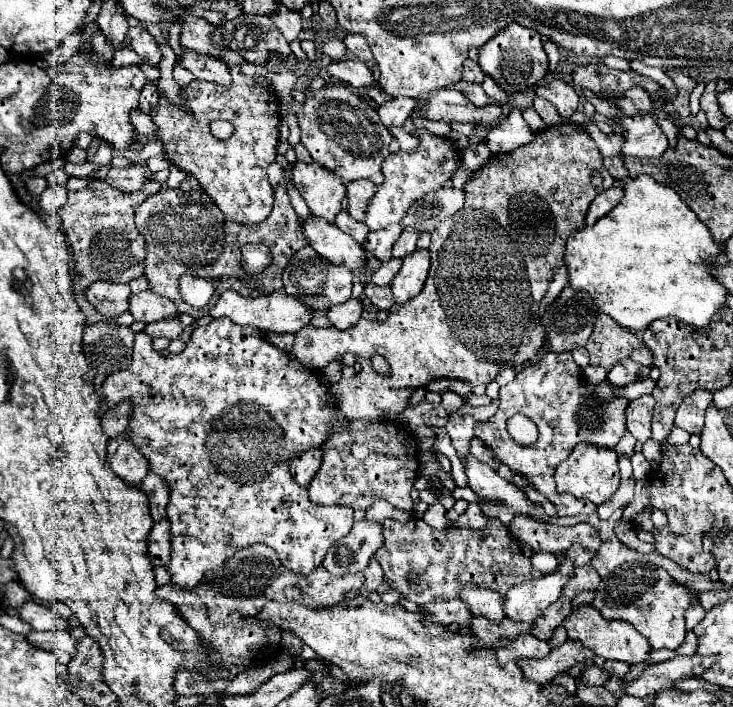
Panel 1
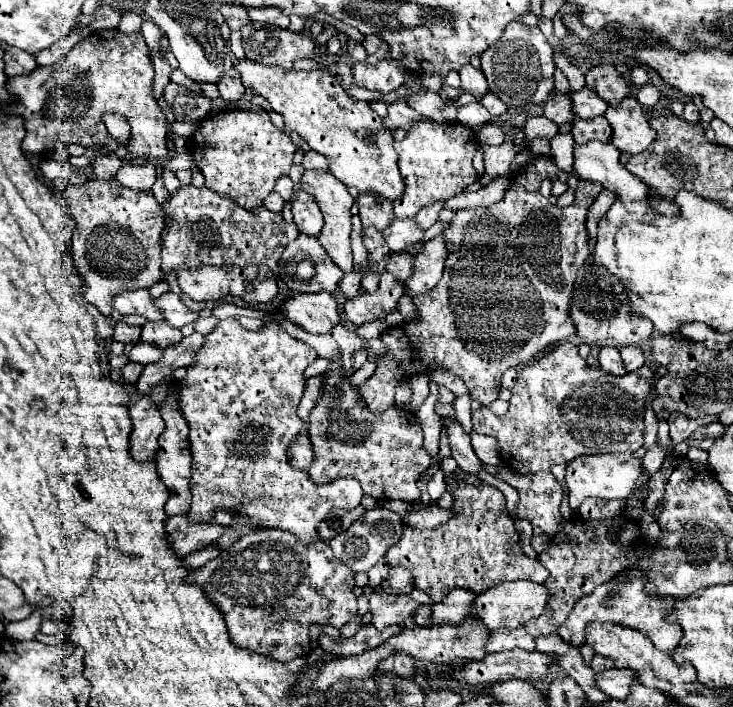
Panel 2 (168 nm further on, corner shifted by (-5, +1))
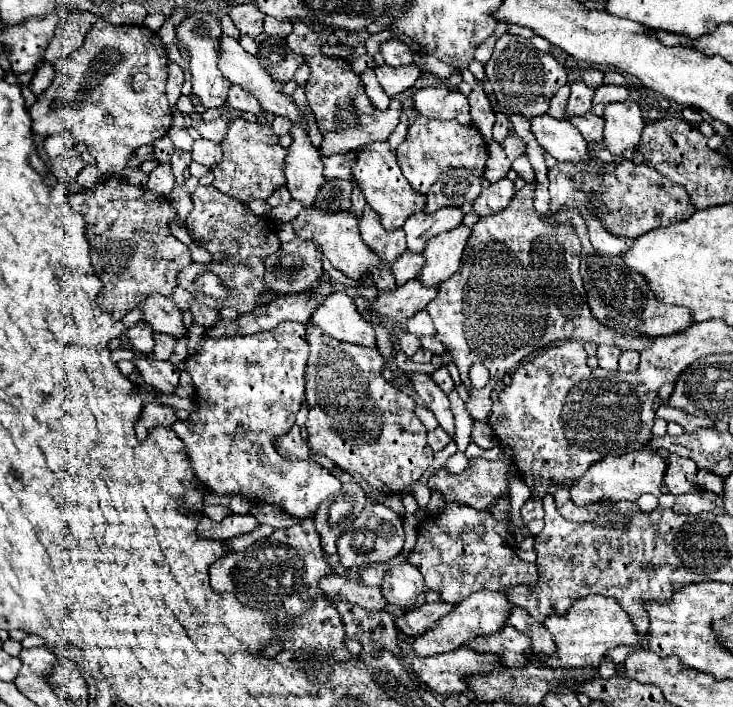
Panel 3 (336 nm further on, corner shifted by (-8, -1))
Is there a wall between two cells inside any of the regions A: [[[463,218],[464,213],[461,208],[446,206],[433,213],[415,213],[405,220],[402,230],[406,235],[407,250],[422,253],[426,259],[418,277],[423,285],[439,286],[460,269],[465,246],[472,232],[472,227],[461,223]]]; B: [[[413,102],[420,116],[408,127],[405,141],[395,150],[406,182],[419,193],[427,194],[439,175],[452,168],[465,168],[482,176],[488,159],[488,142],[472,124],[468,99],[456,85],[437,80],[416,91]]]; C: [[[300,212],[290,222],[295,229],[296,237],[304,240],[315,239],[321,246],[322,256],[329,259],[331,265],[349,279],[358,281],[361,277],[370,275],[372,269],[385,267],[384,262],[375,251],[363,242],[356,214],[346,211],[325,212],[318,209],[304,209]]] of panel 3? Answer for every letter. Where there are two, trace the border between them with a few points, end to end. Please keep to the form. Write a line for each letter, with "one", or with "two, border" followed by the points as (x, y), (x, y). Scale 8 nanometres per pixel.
A: two, border (461, 224), (433, 236), (425, 244), (422, 252)
B: two, border (420, 115), (440, 120), (452, 119), (465, 124), (471, 123)
C: one

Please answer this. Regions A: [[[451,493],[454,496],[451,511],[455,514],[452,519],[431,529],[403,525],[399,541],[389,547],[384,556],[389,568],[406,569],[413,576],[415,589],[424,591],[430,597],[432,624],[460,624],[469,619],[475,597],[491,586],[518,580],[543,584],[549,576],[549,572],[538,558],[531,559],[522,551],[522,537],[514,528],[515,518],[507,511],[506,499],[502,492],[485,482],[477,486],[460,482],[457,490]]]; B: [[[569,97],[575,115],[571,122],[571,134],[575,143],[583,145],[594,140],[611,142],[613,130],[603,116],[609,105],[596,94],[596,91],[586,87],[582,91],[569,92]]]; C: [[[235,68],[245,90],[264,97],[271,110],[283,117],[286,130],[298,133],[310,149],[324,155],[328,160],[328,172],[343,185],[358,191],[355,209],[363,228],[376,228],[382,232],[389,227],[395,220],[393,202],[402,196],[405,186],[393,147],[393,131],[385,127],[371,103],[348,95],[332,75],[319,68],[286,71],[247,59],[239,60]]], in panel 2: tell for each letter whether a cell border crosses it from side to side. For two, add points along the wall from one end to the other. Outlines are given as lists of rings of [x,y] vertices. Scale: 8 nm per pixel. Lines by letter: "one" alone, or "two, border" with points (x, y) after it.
A: two, border (477, 594), (468, 588), (456, 586), (441, 600), (431, 604)
B: two, border (602, 116), (599, 115), (592, 118), (575, 117)
C: two, border (359, 193), (373, 191), (379, 199), (386, 199), (392, 202)

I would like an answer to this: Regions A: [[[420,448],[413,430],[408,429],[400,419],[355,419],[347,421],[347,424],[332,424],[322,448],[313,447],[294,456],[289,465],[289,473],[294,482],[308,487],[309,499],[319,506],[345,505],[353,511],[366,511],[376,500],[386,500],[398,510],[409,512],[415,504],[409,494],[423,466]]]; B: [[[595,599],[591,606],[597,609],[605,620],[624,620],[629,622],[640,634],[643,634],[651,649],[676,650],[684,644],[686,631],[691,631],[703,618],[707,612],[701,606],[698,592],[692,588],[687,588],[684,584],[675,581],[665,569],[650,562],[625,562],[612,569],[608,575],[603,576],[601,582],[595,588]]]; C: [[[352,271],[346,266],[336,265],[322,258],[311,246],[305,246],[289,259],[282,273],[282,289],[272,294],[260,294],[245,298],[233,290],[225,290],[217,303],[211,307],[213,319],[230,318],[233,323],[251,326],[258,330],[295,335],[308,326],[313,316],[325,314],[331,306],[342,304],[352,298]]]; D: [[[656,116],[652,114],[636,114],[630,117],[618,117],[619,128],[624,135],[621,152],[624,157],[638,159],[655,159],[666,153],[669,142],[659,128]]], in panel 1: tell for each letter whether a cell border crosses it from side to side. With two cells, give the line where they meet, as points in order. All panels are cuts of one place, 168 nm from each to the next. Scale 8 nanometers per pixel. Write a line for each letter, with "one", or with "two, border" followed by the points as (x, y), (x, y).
A: two, border (322, 448), (320, 466), (310, 479), (308, 486)
B: two, border (689, 588), (691, 600), (683, 614), (684, 628), (686, 630)
C: two, border (281, 289), (303, 301), (315, 313)
D: one

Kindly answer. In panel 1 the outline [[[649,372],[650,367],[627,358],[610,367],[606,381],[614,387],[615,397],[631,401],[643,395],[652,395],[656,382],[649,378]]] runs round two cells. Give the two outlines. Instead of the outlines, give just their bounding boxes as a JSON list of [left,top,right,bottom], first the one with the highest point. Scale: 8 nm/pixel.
[[606,358,650,387],[614,377,655,401]]

